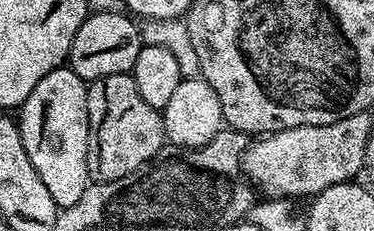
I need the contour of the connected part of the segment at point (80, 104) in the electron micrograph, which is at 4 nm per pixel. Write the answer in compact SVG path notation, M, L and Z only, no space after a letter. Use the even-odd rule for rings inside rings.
M68 67L53 69L32 87L32 95L20 106L18 129L24 139L24 151L32 159L32 167L44 179L44 187L52 191L59 210L72 207L91 184L88 171L88 85L76 71Z

